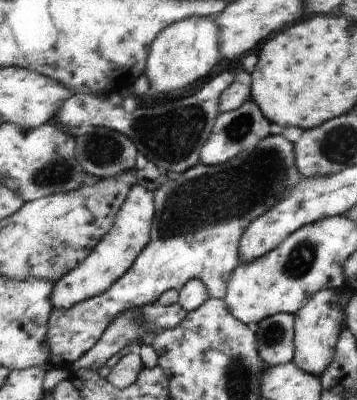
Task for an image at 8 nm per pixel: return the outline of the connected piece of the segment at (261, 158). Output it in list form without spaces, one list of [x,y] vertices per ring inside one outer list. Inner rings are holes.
[[[269,135],[259,141],[254,149],[239,154],[223,165],[206,166],[202,163],[192,166],[184,173],[170,173],[166,181],[154,191],[154,223],[147,247],[140,252],[130,271],[120,277],[106,293],[84,300],[70,309],[54,309],[47,324],[48,345],[51,346],[52,366],[69,367],[79,357],[86,355],[102,339],[103,333],[114,319],[128,308],[135,309],[155,304],[168,290],[180,291],[190,280],[200,279],[208,289],[208,298],[224,299],[238,264],[240,240],[257,217],[274,209],[285,192],[296,187],[305,176],[296,167],[295,146],[281,135]]]

